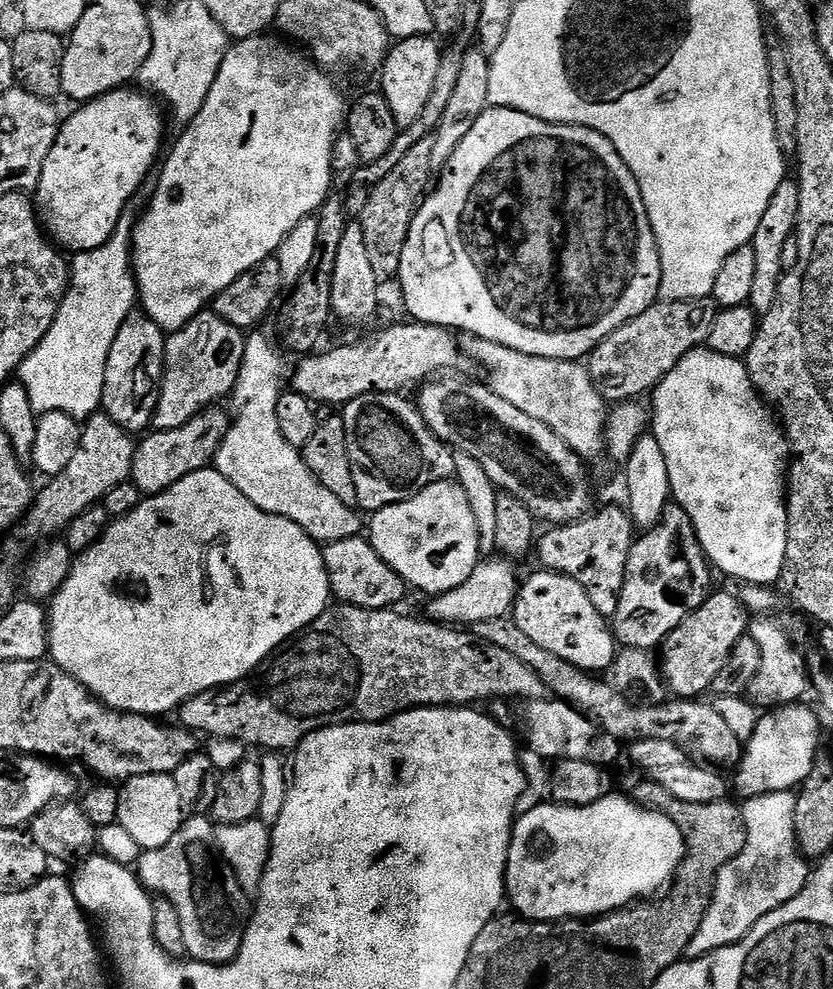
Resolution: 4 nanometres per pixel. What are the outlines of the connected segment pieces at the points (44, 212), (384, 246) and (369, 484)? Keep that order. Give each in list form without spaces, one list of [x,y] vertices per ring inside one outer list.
[[[125,86],[115,92],[107,92],[97,100],[81,103],[77,107],[80,109],[69,120],[67,117],[61,123],[58,138],[50,154],[46,154],[42,178],[34,189],[34,207],[47,235],[69,253],[98,250],[98,246],[105,244],[116,233],[120,215],[129,207],[128,199],[143,186],[148,171],[152,167],[155,169],[161,159],[165,113],[162,110],[160,113],[154,104],[156,102],[145,91],[131,92],[132,90]]]
[[[429,138],[415,146],[407,146],[403,151],[400,161],[376,185],[371,185],[366,210],[358,214],[358,223],[366,234],[366,251],[374,266],[374,278],[382,282],[395,281],[399,277],[402,249],[406,247],[412,220],[434,180],[434,139]]]
[[[367,392],[343,405],[342,415],[352,459],[354,490],[358,490],[358,505],[365,513],[371,514],[386,506],[406,502],[426,486],[455,477],[456,452],[435,436],[422,418],[419,407],[413,401],[411,404],[406,397],[398,392]]]

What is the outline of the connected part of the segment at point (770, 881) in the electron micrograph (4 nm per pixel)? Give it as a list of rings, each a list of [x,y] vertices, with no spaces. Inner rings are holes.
[[[795,791],[766,793],[743,801],[747,846],[722,870],[716,879],[710,910],[690,942],[687,959],[697,960],[714,950],[738,943],[766,914],[778,910],[808,884],[810,864],[796,840]]]

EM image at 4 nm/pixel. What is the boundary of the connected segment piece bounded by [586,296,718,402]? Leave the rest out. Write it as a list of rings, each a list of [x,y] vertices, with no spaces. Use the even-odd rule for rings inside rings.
[[[711,296],[706,298],[686,298],[685,300],[660,300],[651,304],[638,318],[618,326],[605,340],[588,353],[586,367],[592,380],[596,384],[605,401],[608,402],[632,402],[640,395],[651,393],[657,384],[682,362],[686,354],[690,354],[696,348],[707,345],[710,338],[710,330],[714,330],[714,318],[718,311],[718,305]]]

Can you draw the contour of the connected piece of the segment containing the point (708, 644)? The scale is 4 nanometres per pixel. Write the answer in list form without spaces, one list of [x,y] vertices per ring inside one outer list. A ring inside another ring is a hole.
[[[715,591],[664,640],[660,650],[661,675],[679,699],[699,699],[708,692],[736,642],[750,628],[750,613],[735,593]]]

